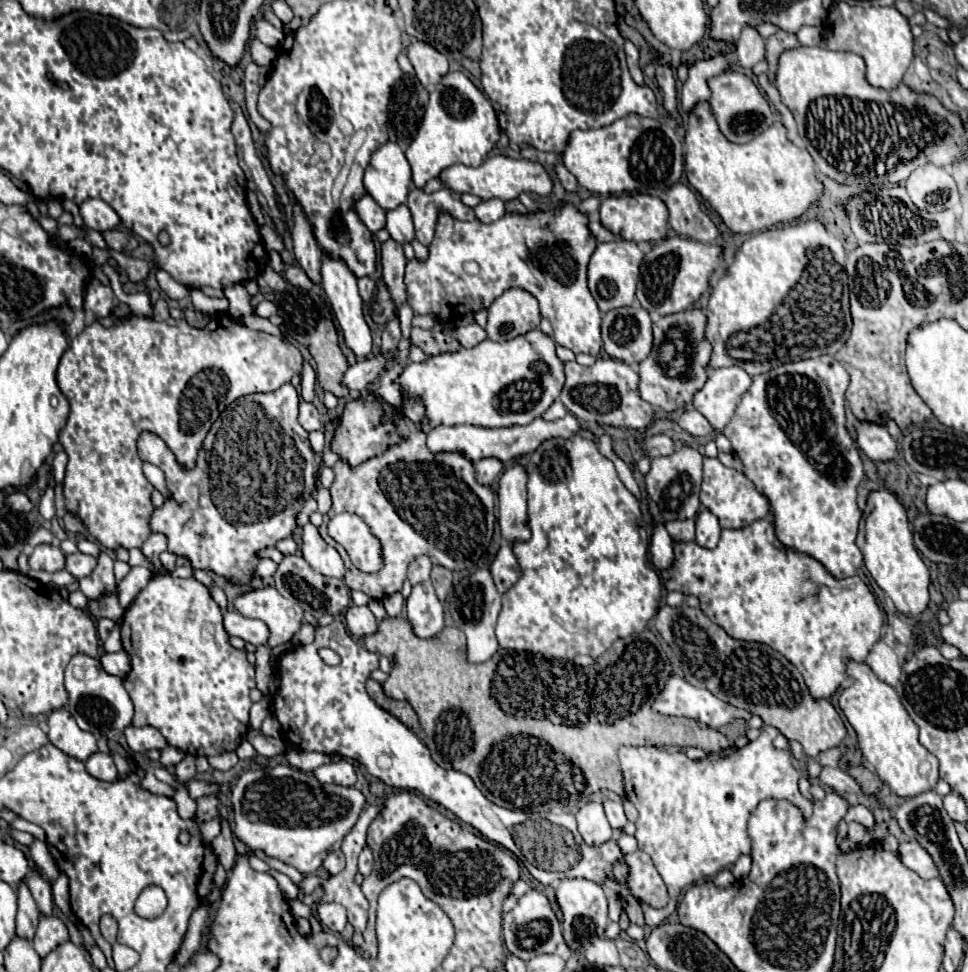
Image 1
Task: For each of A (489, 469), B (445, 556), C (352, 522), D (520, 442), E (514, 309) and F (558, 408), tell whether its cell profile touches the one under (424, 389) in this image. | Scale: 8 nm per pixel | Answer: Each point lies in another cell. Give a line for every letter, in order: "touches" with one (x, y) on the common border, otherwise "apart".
A: apart
B: touches (421, 428)
C: apart
D: touches (482, 425)
E: touches (514, 337)
F: touches (548, 407)

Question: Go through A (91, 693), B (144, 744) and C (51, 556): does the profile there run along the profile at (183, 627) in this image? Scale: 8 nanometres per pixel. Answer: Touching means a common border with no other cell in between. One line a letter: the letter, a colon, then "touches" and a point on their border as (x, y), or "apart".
A: touches (131, 701)
B: touches (153, 727)
C: apart

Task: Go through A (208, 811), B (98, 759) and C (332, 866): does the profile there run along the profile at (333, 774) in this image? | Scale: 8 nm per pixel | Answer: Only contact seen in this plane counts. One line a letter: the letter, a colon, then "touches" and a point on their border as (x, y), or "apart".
A: apart
B: apart
C: apart

